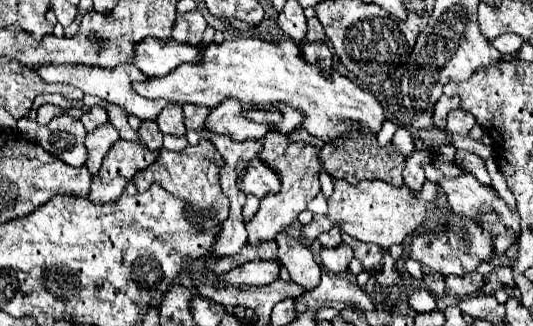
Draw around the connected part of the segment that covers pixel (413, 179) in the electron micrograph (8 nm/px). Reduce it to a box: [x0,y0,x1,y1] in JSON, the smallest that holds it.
[403,149,433,191]

